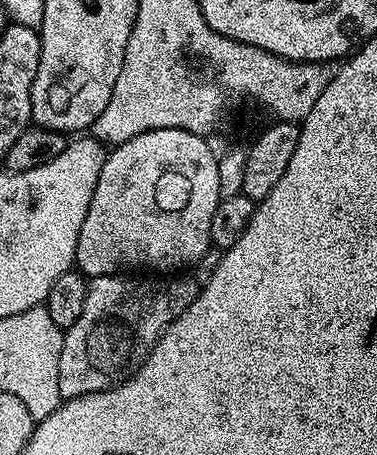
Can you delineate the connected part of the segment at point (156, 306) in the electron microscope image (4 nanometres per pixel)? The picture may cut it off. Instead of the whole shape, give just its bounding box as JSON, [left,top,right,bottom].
[59,275,197,398]

